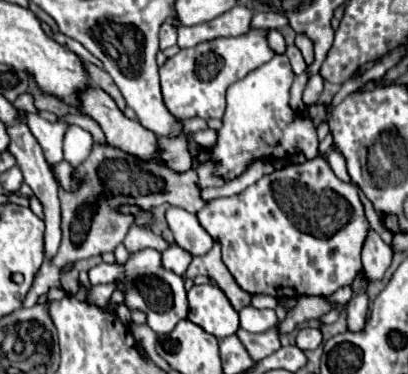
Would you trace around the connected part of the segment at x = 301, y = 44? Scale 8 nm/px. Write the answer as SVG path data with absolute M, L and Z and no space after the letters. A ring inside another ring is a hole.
M299 33L299 35L297 35L297 39L295 39L295 45L297 45L297 47L299 47L299 51L303 53L305 61L307 61L307 63L311 63L311 61L313 61L313 43L311 43L311 39L309 39L307 35Z

